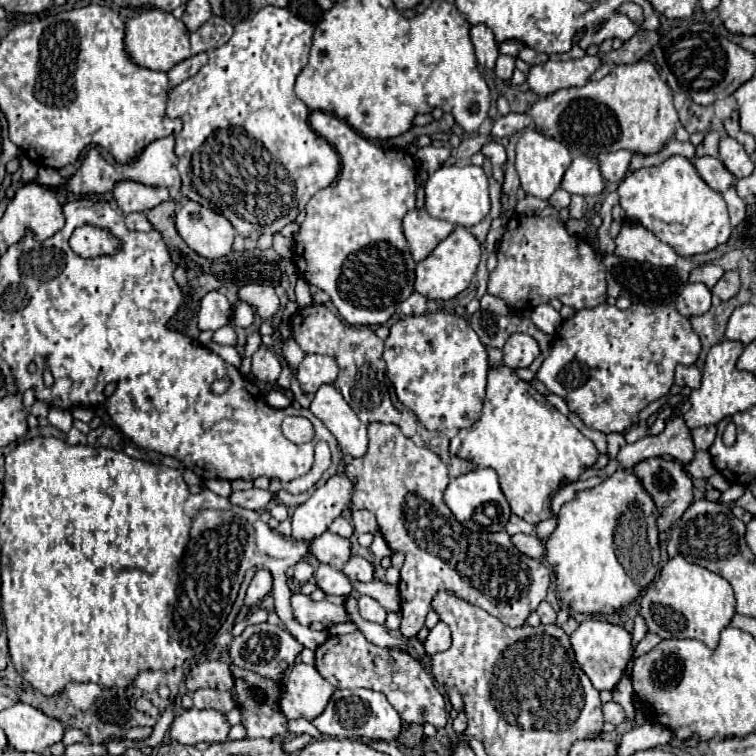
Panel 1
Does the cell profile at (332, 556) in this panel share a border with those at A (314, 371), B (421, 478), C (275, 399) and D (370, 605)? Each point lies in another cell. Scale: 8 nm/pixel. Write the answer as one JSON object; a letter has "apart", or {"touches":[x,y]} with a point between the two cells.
{"A":"apart","B":"apart","C":"apart","D":"apart"}

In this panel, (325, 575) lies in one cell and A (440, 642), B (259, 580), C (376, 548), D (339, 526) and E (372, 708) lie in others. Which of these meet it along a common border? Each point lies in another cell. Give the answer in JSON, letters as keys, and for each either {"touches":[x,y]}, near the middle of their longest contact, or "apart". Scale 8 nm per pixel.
{"A":"apart","B":"apart","C":"apart","D":"apart","E":"apart"}

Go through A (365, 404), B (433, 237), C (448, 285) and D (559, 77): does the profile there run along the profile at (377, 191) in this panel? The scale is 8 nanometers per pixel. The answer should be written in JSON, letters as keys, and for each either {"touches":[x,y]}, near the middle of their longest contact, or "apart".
{"A":{"touches":[352,325]},"B":{"touches":[405,236]},"C":{"touches":[414,277]},"D":"apart"}

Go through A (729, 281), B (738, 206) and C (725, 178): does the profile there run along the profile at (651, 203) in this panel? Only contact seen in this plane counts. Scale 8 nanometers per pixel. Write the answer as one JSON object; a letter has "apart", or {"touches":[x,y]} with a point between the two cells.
{"A":"apart","B":{"touches":[727,209]},"C":{"touches":[703,179]}}

